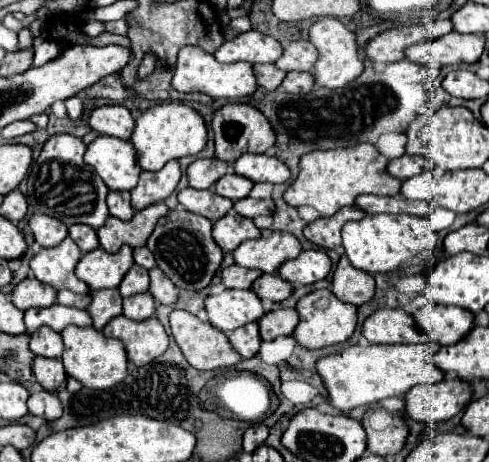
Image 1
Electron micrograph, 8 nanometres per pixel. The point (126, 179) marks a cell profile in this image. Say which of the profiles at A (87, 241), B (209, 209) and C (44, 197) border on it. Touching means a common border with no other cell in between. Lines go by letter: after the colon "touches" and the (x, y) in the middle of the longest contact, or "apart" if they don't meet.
A: apart
B: apart
C: touches (93, 170)

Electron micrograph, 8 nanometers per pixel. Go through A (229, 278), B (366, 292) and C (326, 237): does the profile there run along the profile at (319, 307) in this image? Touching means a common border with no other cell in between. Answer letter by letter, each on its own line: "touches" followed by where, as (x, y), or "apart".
A: apart
B: touches (340, 299)
C: apart

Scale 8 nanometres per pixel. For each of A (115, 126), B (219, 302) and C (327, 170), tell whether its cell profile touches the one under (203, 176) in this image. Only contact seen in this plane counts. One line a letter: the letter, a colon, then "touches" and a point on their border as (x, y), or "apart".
A: apart
B: apart
C: apart

